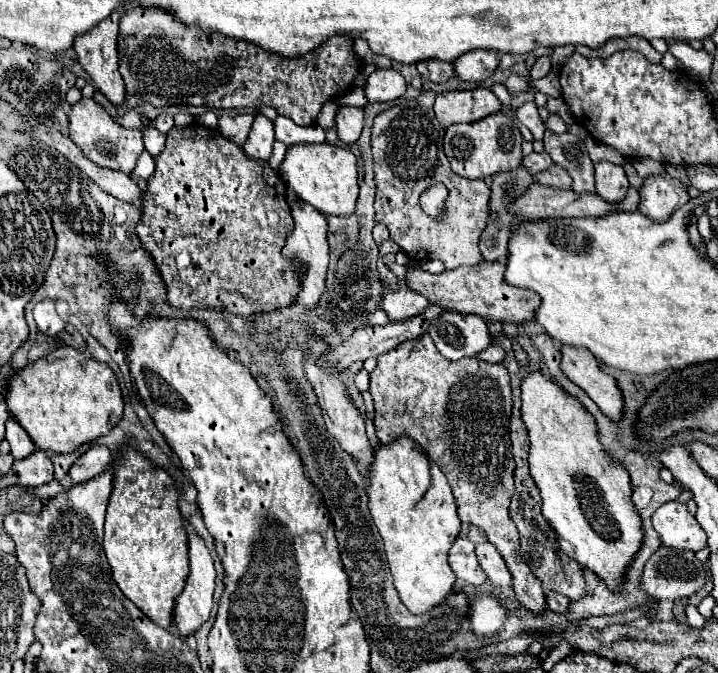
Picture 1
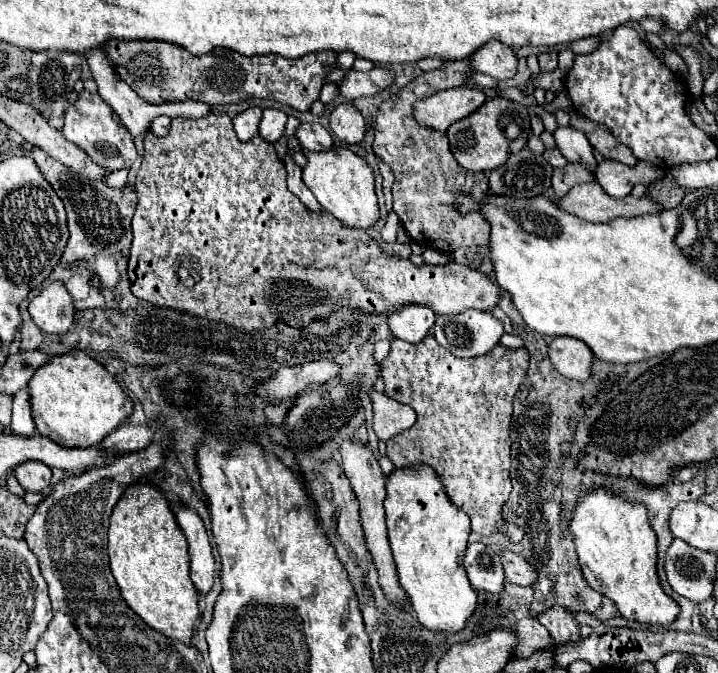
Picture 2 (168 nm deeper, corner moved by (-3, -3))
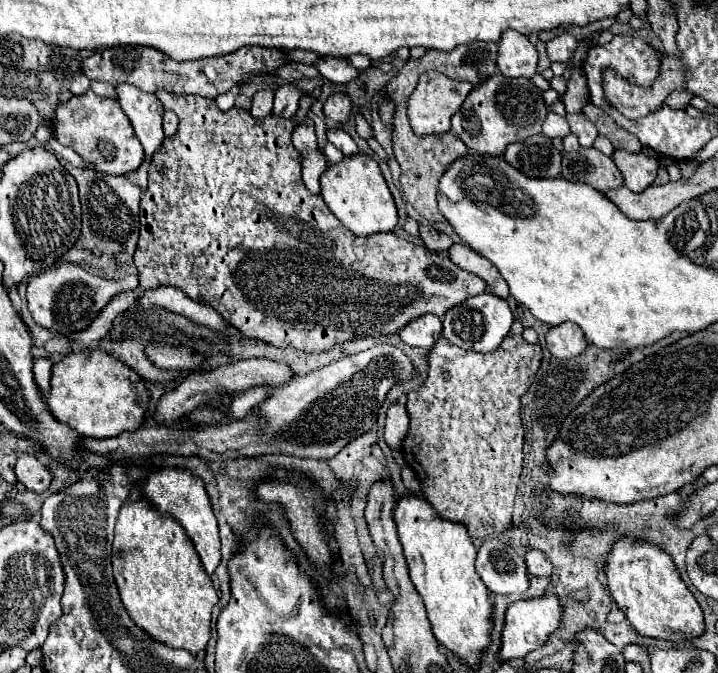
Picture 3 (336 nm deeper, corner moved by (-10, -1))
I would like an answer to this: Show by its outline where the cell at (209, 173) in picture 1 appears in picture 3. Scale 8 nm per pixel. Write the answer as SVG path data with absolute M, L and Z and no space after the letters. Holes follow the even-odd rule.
M164 91L156 93L156 97L162 101L164 109L170 109L170 111L174 111L178 115L180 123L178 123L176 135L164 141L164 145L160 147L160 153L154 153L150 169L148 169L148 189L146 189L146 193L144 193L144 197L140 201L140 239L138 239L138 247L136 247L136 269L138 269L140 285L134 291L126 291L126 293L114 295L110 299L110 303L102 309L102 313L98 315L98 319L94 323L90 323L84 331L72 335L72 339L70 339L72 343L76 343L80 347L88 347L94 341L100 341L108 333L114 317L120 315L126 309L132 309L132 303L136 303L136 297L140 297L140 293L144 293L144 289L152 289L152 285L172 285L172 287L184 289L184 293L188 293L188 297L192 297L194 301L204 301L206 305L212 305L212 309L216 309L224 317L224 321L228 321L232 327L236 327L246 337L262 339L262 341L268 341L268 343L272 343L276 347L292 345L292 347L300 349L300 345L308 345L308 351L330 349L336 343L344 343L344 341L348 341L352 337L368 337L368 335L376 337L376 335L396 333L408 321L412 321L412 319L416 319L420 315L434 313L434 315L442 317L448 309L452 309L460 301L466 301L466 297L474 297L474 295L480 295L480 293L486 291L486 281L482 281L480 277L476 277L476 275L472 275L472 273L468 273L464 269L458 269L448 257L442 259L434 251L428 251L422 245L414 245L414 243L398 237L392 231L378 233L378 235L372 235L372 237L356 237L344 225L340 225L340 221L330 213L330 209L324 203L324 199L320 195L312 195L302 183L300 167L296 163L298 161L296 149L294 149L294 145L290 141L292 129L294 129L294 121L292 119L278 119L276 115L270 115L262 123L256 123L252 119L252 115L248 111L244 111L244 109L232 107L228 111L220 111L212 99L204 99L204 97L196 97L196 95L172 95L172 93L164 93ZM264 305L272 305L272 309L320 309L320 339L318 337L264 337L262 335L262 331L264 331L262 325L266 325Z

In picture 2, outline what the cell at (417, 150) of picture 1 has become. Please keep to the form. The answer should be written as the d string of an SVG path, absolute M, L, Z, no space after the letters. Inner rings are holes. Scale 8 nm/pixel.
M445 61L439 69L421 73L413 81L409 81L399 95L389 97L379 105L375 117L375 141L373 151L379 155L393 171L395 181L391 187L393 193L393 209L401 219L401 225L409 233L413 241L425 247L435 247L443 253L451 253L457 247L471 245L487 245L489 227L485 227L485 219L481 215L455 215L453 207L453 191L455 187L465 187L465 191L473 191L473 195L485 195L489 181L483 173L473 173L463 169L453 153L449 151L449 141L445 133L429 131L427 127L417 125L413 119L413 103L417 99L425 99L425 95L433 95L441 89L461 87L467 83L467 77L473 73L471 61Z

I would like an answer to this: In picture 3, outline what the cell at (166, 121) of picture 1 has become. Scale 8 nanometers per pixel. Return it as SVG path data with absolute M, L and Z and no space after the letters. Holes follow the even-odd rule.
M166 111L164 113L164 135L166 137L172 137L178 129L178 117L172 113L172 111Z

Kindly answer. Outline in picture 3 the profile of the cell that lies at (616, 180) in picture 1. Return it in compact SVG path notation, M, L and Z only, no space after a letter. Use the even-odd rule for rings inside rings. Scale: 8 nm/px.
M614 151L612 159L624 177L624 185L634 193L640 193L648 185L652 185L660 167L660 159L648 157L644 153Z

